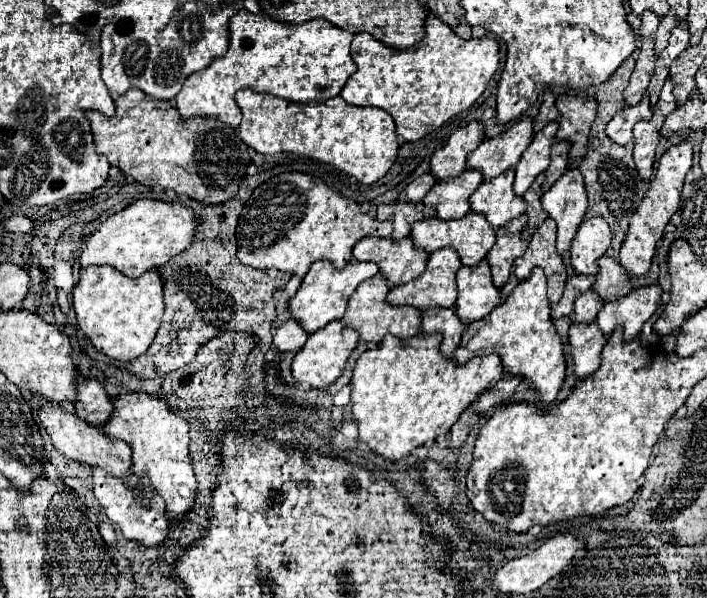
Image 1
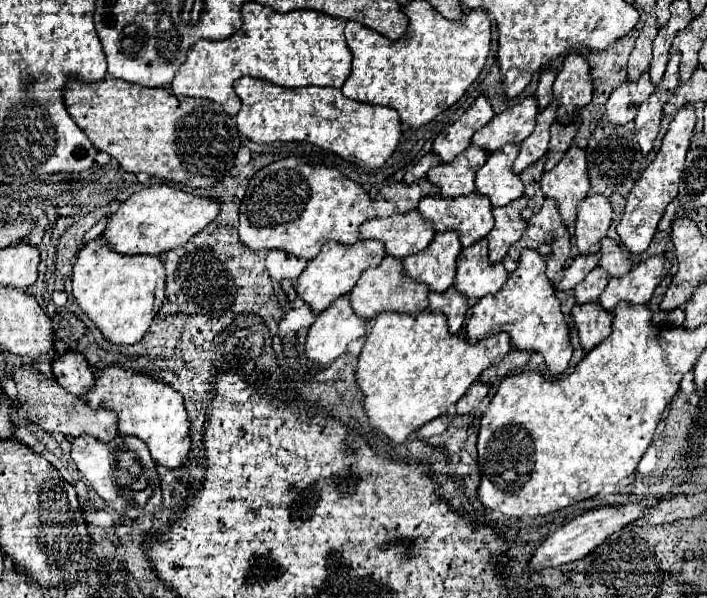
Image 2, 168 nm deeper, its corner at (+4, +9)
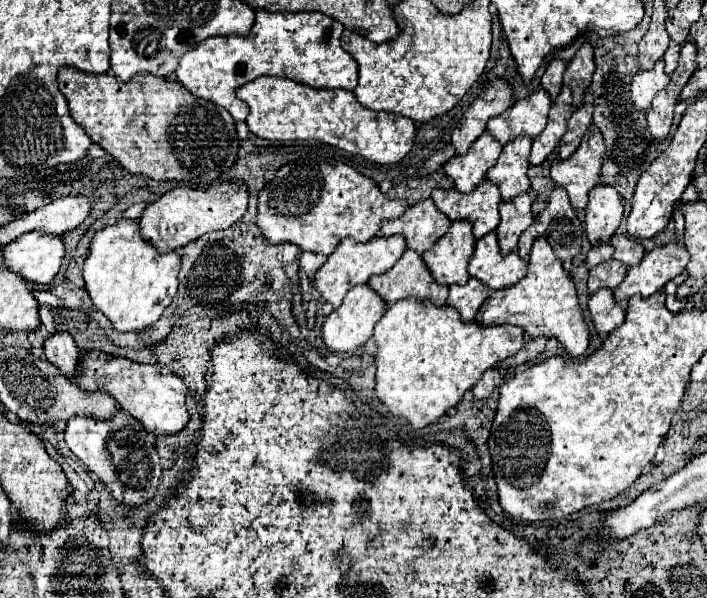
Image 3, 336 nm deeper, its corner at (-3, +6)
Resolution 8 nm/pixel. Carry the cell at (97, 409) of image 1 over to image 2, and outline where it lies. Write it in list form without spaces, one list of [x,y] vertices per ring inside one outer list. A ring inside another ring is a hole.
[[[67,348],[63,354],[55,354],[55,360],[51,362],[51,370],[53,376],[57,378],[57,382],[73,392],[75,396],[83,396],[93,384],[93,372],[85,360],[83,354]]]

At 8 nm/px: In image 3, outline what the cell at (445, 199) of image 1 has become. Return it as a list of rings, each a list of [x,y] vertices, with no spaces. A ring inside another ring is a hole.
[[[484,131],[464,155],[452,157],[444,165],[444,173],[454,181],[454,189],[460,193],[470,193],[484,181],[486,171],[496,163],[502,145]]]

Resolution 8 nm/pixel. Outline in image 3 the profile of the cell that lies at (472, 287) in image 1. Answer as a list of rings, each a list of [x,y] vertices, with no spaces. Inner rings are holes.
[[[496,233],[484,235],[484,239],[476,241],[476,249],[472,253],[468,265],[470,277],[480,279],[490,291],[498,291],[504,287],[512,287],[526,275],[526,263],[512,251],[502,257],[496,241]]]

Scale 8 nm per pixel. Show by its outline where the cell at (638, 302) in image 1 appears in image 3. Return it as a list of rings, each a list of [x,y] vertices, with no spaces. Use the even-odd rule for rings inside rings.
[[[676,243],[654,247],[642,257],[640,265],[628,269],[624,281],[614,291],[614,299],[618,303],[626,303],[636,293],[650,297],[652,293],[660,291],[670,279],[680,275],[688,261],[688,251]]]

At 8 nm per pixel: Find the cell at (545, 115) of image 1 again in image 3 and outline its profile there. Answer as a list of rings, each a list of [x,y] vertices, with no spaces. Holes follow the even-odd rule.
[[[556,59],[556,61],[552,61],[548,65],[546,73],[542,75],[542,81],[540,81],[542,83],[542,89],[548,91],[548,95],[550,95],[552,101],[558,97],[558,93],[562,89],[562,75],[564,75],[564,71],[566,71],[566,63]]]

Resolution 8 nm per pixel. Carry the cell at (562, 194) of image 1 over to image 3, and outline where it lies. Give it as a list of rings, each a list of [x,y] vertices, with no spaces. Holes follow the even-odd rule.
[[[590,131],[584,135],[576,153],[562,161],[556,159],[550,169],[550,179],[568,191],[572,207],[584,209],[588,203],[588,191],[598,185],[598,175],[602,169],[604,141],[600,131]]]

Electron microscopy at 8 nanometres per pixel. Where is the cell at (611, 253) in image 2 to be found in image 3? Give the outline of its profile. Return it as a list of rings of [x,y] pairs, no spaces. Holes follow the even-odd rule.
[[[612,235],[610,239],[610,245],[614,247],[614,259],[622,261],[624,265],[632,267],[632,265],[638,265],[644,257],[644,249],[638,241],[632,241],[630,237],[626,235]]]

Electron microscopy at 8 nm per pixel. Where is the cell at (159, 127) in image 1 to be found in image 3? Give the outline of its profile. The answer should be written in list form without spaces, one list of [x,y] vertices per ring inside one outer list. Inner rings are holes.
[[[62,67],[58,73],[58,87],[68,99],[72,119],[84,127],[88,137],[106,149],[128,173],[146,175],[154,181],[184,181],[194,185],[212,185],[226,173],[238,155],[240,139],[236,135],[232,115],[214,105],[192,97],[178,81],[160,79],[148,73],[132,77],[128,83],[114,75],[84,73],[74,67]]]

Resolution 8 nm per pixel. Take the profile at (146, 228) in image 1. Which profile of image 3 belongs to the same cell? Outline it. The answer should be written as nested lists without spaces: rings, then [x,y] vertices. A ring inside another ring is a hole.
[[[242,181],[220,183],[206,191],[190,189],[190,187],[170,189],[168,193],[158,197],[154,203],[150,203],[144,209],[144,213],[138,221],[140,235],[156,251],[168,253],[168,251],[188,245],[190,241],[194,241],[210,231],[228,229],[232,223],[236,223],[244,215],[246,207],[248,207],[248,197],[246,197],[246,187]]]

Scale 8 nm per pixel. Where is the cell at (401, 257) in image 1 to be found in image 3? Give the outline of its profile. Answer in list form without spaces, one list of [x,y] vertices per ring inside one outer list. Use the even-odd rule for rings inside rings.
[[[426,199],[408,207],[402,217],[382,221],[380,235],[402,235],[406,239],[406,247],[422,255],[448,231],[450,223],[452,221],[436,209],[432,199]]]

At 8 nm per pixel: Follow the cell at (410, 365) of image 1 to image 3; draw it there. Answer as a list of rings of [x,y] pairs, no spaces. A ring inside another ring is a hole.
[[[404,299],[390,305],[384,317],[376,323],[374,339],[378,347],[376,397],[386,405],[386,409],[394,417],[406,419],[412,425],[412,429],[422,429],[438,421],[438,417],[442,417],[448,409],[456,407],[462,401],[462,395],[470,391],[488,369],[498,367],[504,359],[512,357],[524,345],[524,331],[512,325],[482,327],[474,321],[462,323],[454,307],[436,307],[432,303],[424,303],[418,299]]]

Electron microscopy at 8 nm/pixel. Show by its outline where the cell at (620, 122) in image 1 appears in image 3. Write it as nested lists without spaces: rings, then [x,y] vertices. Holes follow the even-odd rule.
[[[658,61],[652,71],[640,71],[632,79],[632,103],[636,111],[646,111],[654,95],[670,83],[670,77],[664,73],[664,61]]]

